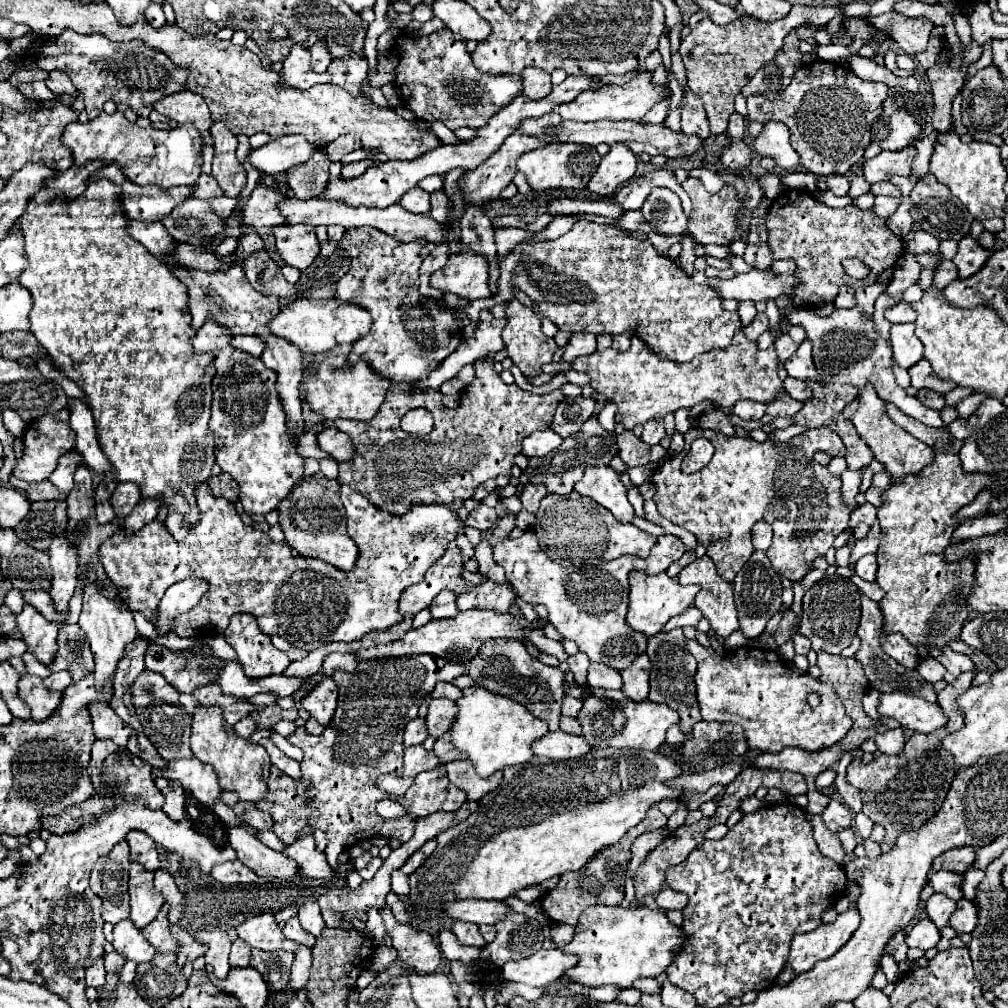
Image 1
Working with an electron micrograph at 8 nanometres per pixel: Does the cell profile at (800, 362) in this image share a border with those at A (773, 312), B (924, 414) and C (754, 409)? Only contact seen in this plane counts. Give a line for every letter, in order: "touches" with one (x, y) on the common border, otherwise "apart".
A: apart
B: touches (813, 361)
C: apart

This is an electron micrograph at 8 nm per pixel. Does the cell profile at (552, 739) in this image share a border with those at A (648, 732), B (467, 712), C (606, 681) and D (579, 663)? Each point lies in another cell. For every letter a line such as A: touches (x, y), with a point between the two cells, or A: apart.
A: touches (586, 740)
B: touches (533, 741)
C: apart
D: apart

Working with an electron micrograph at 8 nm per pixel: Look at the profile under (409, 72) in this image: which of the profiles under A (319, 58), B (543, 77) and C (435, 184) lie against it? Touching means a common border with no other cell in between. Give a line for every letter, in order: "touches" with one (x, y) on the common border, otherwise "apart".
A: apart
B: touches (522, 84)
C: apart

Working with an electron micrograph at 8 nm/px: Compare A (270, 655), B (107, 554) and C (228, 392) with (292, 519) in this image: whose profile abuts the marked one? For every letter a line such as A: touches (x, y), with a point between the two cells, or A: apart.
A: apart
B: touches (348, 535)
C: touches (282, 499)

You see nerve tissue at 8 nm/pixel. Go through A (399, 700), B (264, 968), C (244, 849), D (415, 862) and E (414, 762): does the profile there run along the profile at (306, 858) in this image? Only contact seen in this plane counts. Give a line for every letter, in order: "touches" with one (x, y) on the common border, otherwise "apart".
A: touches (327, 860)
B: apart
C: touches (295, 861)
D: apart
E: apart

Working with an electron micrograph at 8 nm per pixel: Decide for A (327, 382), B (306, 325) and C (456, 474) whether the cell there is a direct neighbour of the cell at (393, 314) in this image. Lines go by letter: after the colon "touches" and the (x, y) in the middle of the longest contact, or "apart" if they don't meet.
A: touches (369, 365)
B: touches (361, 307)
C: touches (404, 382)

